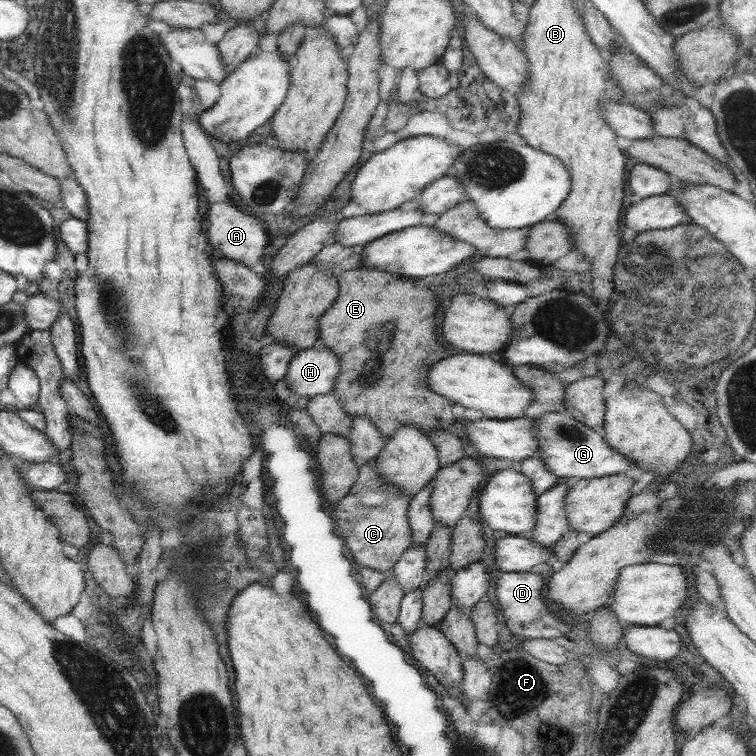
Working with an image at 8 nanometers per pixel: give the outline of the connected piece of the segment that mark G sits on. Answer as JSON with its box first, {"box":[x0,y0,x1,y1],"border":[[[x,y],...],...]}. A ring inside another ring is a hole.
{"box":[533,412,633,481],"border":[[[549,412],[537,415],[533,420],[535,439],[537,439],[537,455],[541,457],[543,465],[557,478],[569,478],[570,481],[590,479],[601,476],[627,472],[633,463],[609,447],[603,437],[593,429],[583,425],[581,421],[571,418],[567,412]]]}

